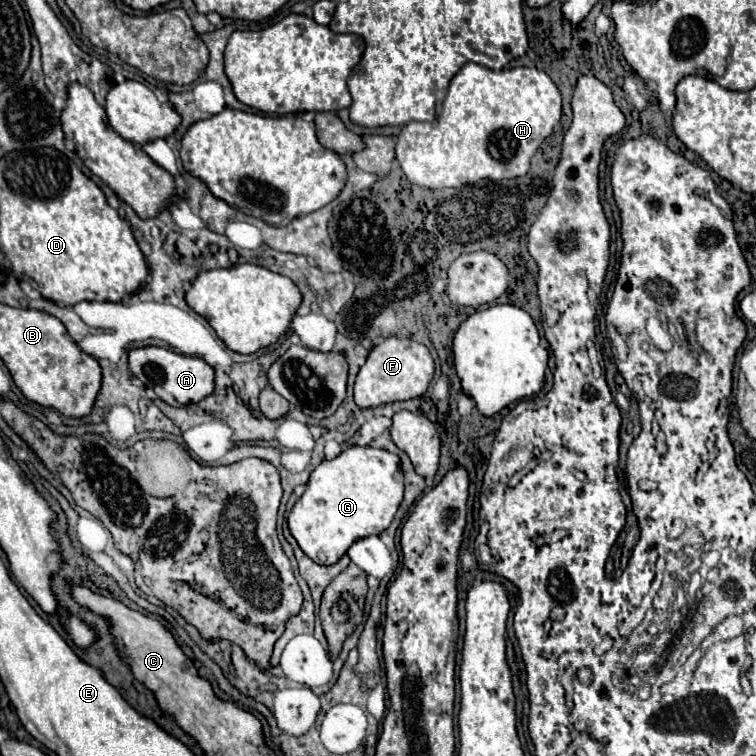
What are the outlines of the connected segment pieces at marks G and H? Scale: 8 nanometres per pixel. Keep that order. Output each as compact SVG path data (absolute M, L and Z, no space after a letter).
M349 446L311 472L307 490L287 518L289 532L313 562L335 564L355 540L381 534L391 524L401 500L403 472L399 456L373 446Z
M467 62L457 74L455 78L451 80L451 86L449 86L449 92L447 92L447 98L445 98L445 104L443 104L443 112L431 122L409 122L403 132L397 136L397 146L395 146L395 154L397 154L397 162L401 166L401 170L405 172L407 180L411 184L417 184L417 186L423 186L423 188L429 188L429 190L441 190L441 188L457 188L457 186L463 186L463 184L475 184L479 180L503 180L503 178L517 178L517 176L525 176L527 170L529 170L529 160L531 156L537 152L537 148L541 146L541 142L553 132L555 124L561 120L561 92L557 90L557 86L553 84L553 80L545 74L545 72L539 72L537 68L507 68L507 70L489 70L481 64L475 64L475 62Z

